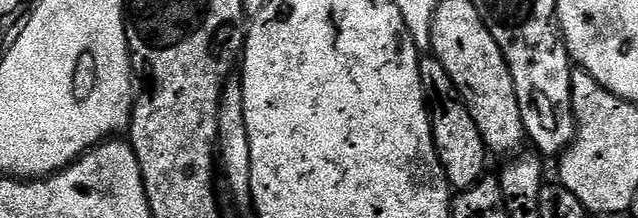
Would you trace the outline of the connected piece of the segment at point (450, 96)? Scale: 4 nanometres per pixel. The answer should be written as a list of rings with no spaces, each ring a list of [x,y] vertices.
[[[432,55],[420,58],[419,79],[423,83],[425,99],[429,107],[429,121],[433,125],[433,142],[441,160],[443,171],[447,175],[450,186],[454,190],[464,191],[476,185],[486,176],[485,157],[487,150],[479,135],[479,127],[475,127],[475,119],[471,119],[469,108],[461,100],[451,75]]]

